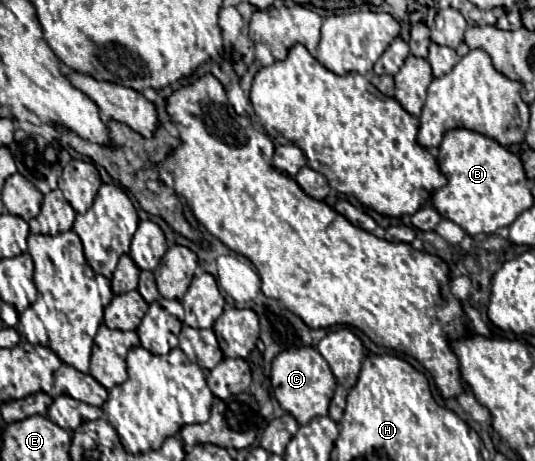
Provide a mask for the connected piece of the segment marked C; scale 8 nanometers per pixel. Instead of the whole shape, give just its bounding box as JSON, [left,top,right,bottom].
[272,348,336,424]

